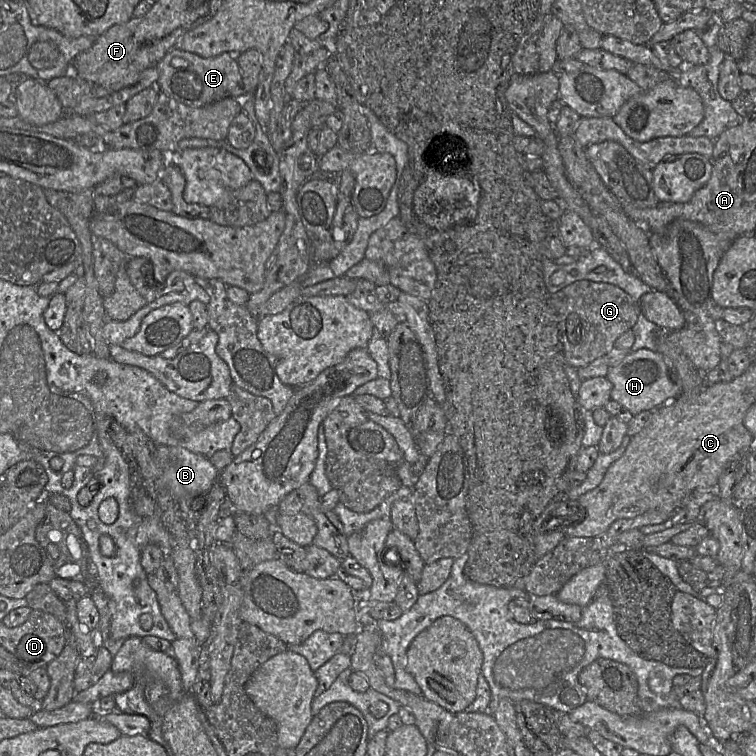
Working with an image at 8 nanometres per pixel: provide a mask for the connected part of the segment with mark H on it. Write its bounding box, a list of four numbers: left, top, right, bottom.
[606,348,680,415]

